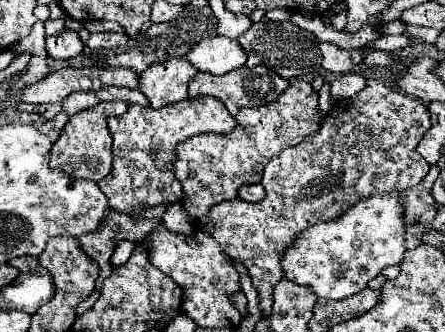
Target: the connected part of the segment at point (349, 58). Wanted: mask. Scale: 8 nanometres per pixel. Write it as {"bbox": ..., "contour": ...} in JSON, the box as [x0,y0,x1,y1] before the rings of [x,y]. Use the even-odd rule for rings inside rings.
{"bbox":[319,44,361,74],"contour":[[[319,44],[319,50],[323,54],[323,68],[335,74],[349,72],[355,64],[361,62],[359,50],[343,50],[335,44]]]}

